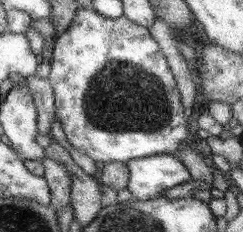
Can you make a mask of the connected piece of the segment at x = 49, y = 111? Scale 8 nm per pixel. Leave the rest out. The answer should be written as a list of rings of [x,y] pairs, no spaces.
[[[28,77],[23,79],[33,95],[33,103],[38,113],[38,133],[50,133],[50,128],[56,119],[54,90],[49,79]]]

